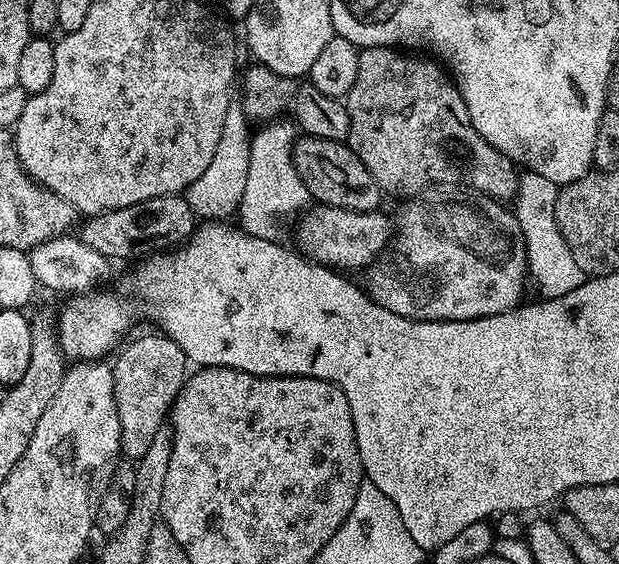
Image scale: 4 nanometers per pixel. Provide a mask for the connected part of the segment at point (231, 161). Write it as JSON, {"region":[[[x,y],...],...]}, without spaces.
{"region":[[[232,100],[228,113],[224,116],[223,129],[216,144],[216,151],[212,154],[212,160],[200,178],[192,182],[184,193],[184,199],[197,219],[224,220],[237,213],[248,178],[248,158],[250,157],[252,134],[247,126],[249,127],[248,119],[243,112],[241,101]]]}

